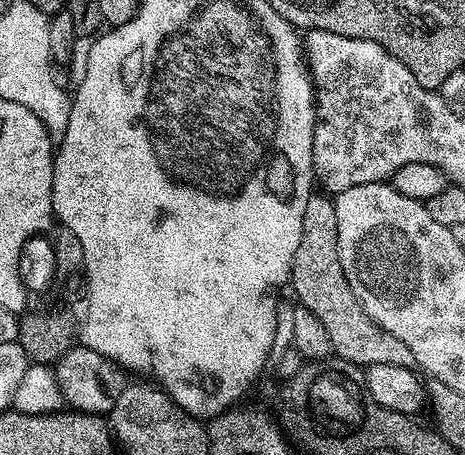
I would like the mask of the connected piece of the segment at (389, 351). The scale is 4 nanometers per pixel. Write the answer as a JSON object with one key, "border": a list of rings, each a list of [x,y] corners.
{"border":[[[312,194],[304,206],[304,226],[300,226],[300,246],[296,246],[296,258],[292,258],[290,267],[289,287],[294,287],[294,296],[301,307],[312,310],[316,319],[328,333],[328,342],[334,347],[333,355],[339,361],[350,366],[365,366],[367,364],[383,364],[384,366],[400,366],[408,369],[415,367],[412,350],[400,342],[400,338],[392,338],[388,330],[384,330],[367,312],[362,311],[360,302],[352,294],[348,282],[342,273],[340,258],[336,250],[336,206],[329,195]]]}

